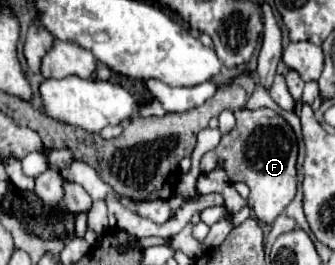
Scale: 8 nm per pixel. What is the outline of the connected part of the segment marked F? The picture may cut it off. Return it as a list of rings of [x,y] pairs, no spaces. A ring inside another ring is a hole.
[[[240,109],[234,113],[236,117],[236,125],[230,133],[222,135],[222,141],[218,143],[218,147],[214,147],[212,151],[208,151],[202,161],[200,161],[200,171],[208,173],[220,159],[224,163],[224,167],[230,173],[232,181],[242,181],[250,187],[250,195],[248,195],[248,207],[254,211],[256,219],[260,225],[266,223],[274,223],[274,219],[290,205],[290,201],[296,195],[296,155],[298,155],[298,143],[296,143],[296,135],[292,131],[292,127],[272,109],[256,109],[256,111],[248,111],[248,109]]]

